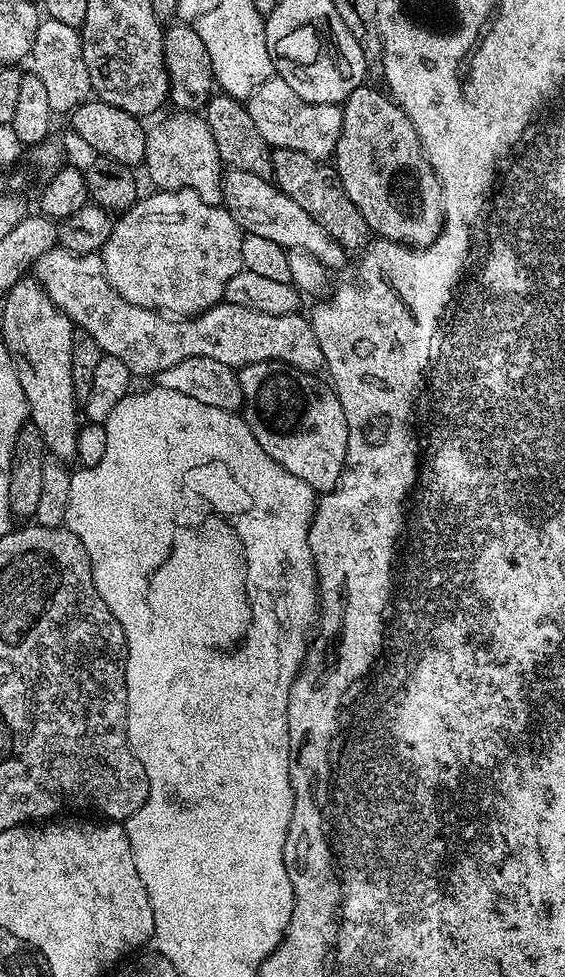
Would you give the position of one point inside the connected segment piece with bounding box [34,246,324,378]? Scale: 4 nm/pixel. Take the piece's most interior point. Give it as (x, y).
(149, 342)

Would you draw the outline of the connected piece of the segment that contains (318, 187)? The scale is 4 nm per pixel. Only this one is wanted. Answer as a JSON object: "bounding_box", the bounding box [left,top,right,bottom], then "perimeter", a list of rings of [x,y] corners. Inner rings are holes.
{"bounding_box":[271,148,370,250],"perimeter":[[[278,148],[272,153],[271,179],[276,187],[286,194],[286,198],[294,198],[294,202],[298,202],[298,206],[302,206],[302,210],[306,210],[306,214],[310,214],[310,218],[314,218],[314,222],[318,222],[318,226],[322,226],[322,230],[326,230],[326,234],[330,234],[330,238],[337,240],[346,250],[352,250],[352,248],[360,250],[369,243],[370,229],[366,218],[362,218],[362,214],[358,214],[358,206],[350,202],[346,190],[336,177],[335,167],[331,163],[310,158],[302,154],[302,150]]]}

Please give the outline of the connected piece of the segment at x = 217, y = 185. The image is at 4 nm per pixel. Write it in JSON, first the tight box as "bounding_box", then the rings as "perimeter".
{"bounding_box":[143,110,224,204],"perimeter":[[[176,110],[172,114],[147,129],[143,167],[148,168],[148,176],[157,189],[177,192],[179,188],[189,188],[202,202],[220,204],[224,194],[222,161],[207,119],[195,111]]]}

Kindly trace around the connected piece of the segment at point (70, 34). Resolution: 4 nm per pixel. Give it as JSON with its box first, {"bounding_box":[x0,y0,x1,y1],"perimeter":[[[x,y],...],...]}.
{"bounding_box":[30,19,93,114],"perimeter":[[[41,19],[30,53],[31,60],[31,71],[35,72],[38,78],[42,78],[53,113],[70,114],[87,100],[93,99],[90,74],[86,71],[86,58],[82,58],[80,33],[74,26],[66,26],[66,22],[57,20]]]}

